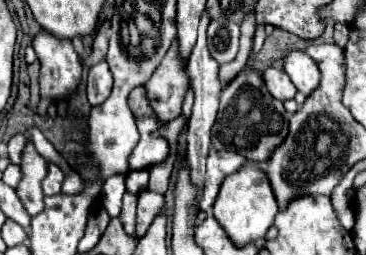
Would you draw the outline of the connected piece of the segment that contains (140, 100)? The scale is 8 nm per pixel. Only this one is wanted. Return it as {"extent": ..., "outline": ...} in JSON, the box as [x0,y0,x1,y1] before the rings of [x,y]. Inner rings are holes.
{"extent":[129,86,157,120],"outline":[[[137,86],[137,88],[131,92],[131,96],[129,96],[129,108],[131,108],[131,112],[133,112],[137,118],[141,118],[141,116],[153,116],[153,118],[157,120],[153,108],[149,108],[149,100],[147,100],[147,96],[145,96],[145,86]]]}

